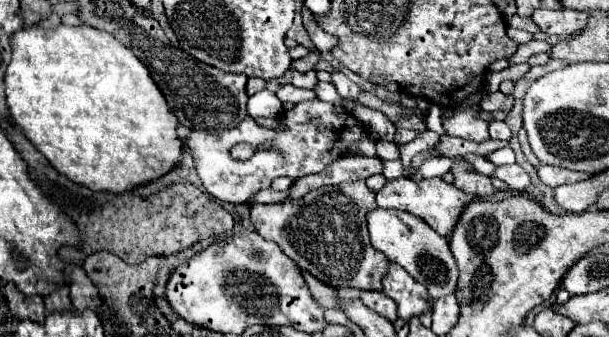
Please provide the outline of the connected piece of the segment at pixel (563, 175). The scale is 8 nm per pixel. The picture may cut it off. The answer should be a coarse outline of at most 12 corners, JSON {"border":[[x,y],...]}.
{"border":[[538,166],[544,184],[556,188],[560,184],[590,178],[590,174],[572,172],[556,166]]}

